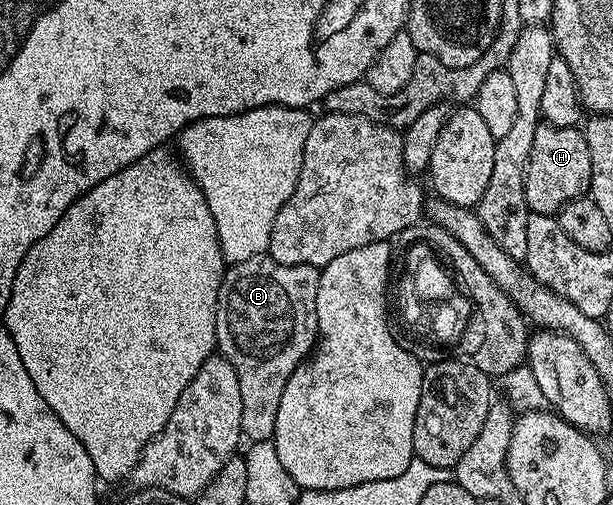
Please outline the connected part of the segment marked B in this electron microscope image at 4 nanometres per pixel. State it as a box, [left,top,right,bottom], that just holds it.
[215,254,320,443]

